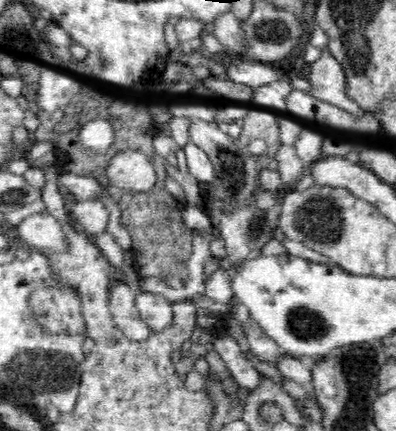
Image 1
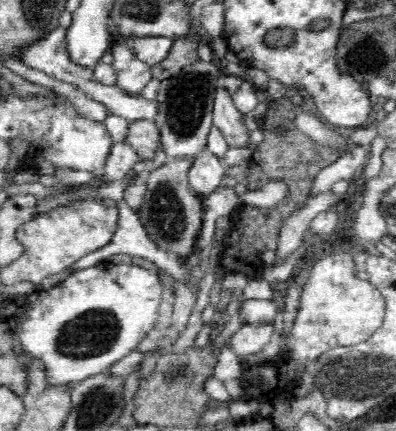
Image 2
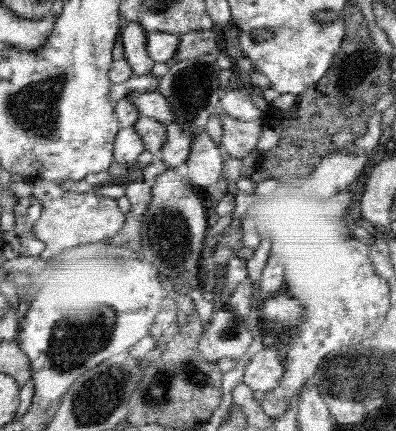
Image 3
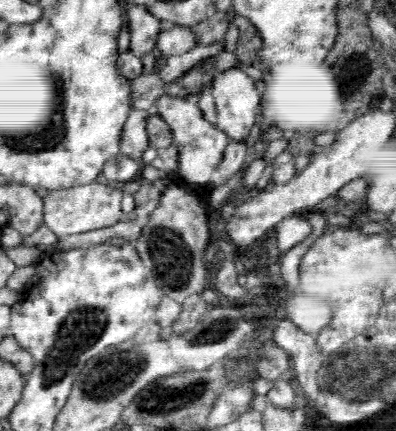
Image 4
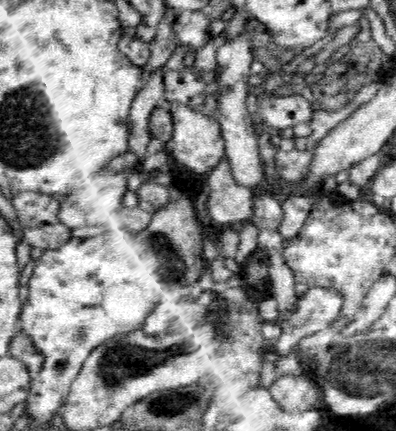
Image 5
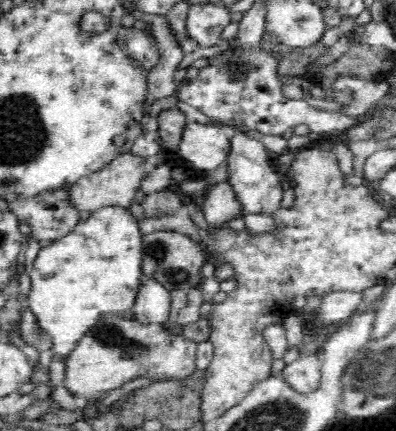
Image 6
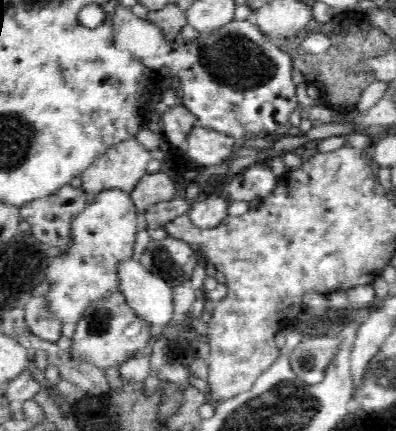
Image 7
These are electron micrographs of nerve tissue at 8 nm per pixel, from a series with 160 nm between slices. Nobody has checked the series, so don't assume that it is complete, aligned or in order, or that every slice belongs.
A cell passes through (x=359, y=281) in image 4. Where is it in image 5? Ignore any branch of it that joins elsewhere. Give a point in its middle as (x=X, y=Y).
(x=337, y=250)

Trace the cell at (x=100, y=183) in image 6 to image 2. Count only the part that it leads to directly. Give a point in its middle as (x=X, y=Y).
(x=56, y=241)

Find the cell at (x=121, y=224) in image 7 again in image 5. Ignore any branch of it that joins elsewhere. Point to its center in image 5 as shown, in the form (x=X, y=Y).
(x=87, y=292)

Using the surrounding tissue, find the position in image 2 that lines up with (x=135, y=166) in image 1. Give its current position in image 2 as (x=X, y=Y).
(x=270, y=197)

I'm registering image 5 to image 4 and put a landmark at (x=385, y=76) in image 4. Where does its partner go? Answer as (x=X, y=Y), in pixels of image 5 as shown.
(x=382, y=71)

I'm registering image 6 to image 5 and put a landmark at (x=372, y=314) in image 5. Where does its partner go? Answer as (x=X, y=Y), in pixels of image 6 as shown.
(x=375, y=319)

